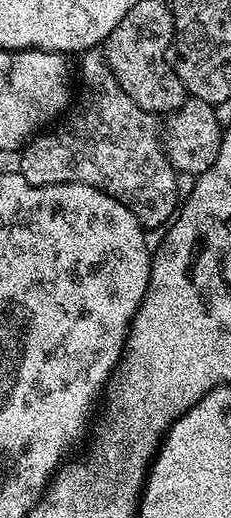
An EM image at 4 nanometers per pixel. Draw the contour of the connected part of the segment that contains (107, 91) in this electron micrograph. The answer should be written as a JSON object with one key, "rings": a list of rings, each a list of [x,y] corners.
{"rings":[[[102,50],[82,52],[81,59],[83,64],[77,67],[77,79],[83,82],[83,88],[80,91],[78,88],[73,106],[54,126],[36,134],[22,148],[18,174],[38,187],[62,183],[89,185],[121,201],[147,229],[170,224],[181,203],[180,176],[163,151],[156,116],[141,109],[121,89]]]}

